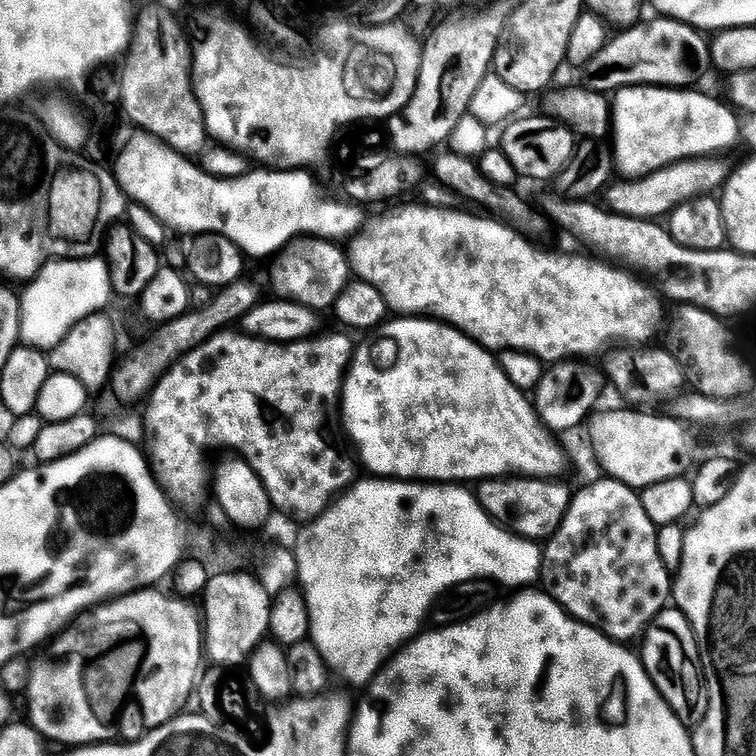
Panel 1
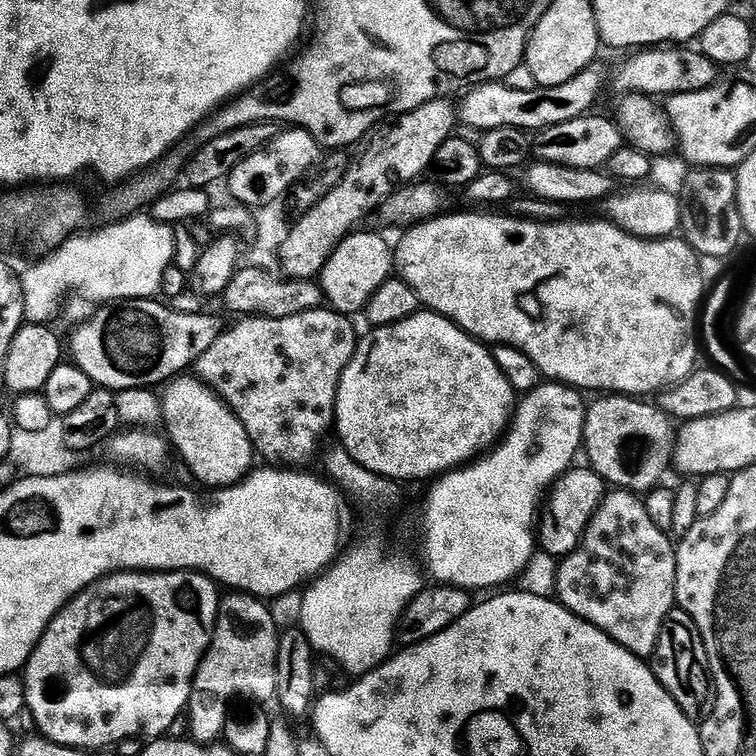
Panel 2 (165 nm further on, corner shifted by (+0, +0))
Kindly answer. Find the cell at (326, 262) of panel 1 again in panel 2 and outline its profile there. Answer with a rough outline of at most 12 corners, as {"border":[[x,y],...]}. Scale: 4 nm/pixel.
{"border":[[353,231],[318,277],[341,314],[363,313],[394,272],[393,245]]}

